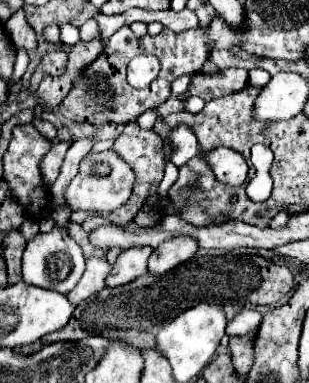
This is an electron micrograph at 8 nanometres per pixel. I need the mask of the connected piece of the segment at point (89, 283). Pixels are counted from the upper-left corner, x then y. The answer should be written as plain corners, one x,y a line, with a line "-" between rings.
90,257
86,259
86,271
82,275
82,279
78,281
78,285
68,293
68,299
78,305
80,301
100,293
106,287
106,277
110,273
112,265
106,259
98,259
98,257

